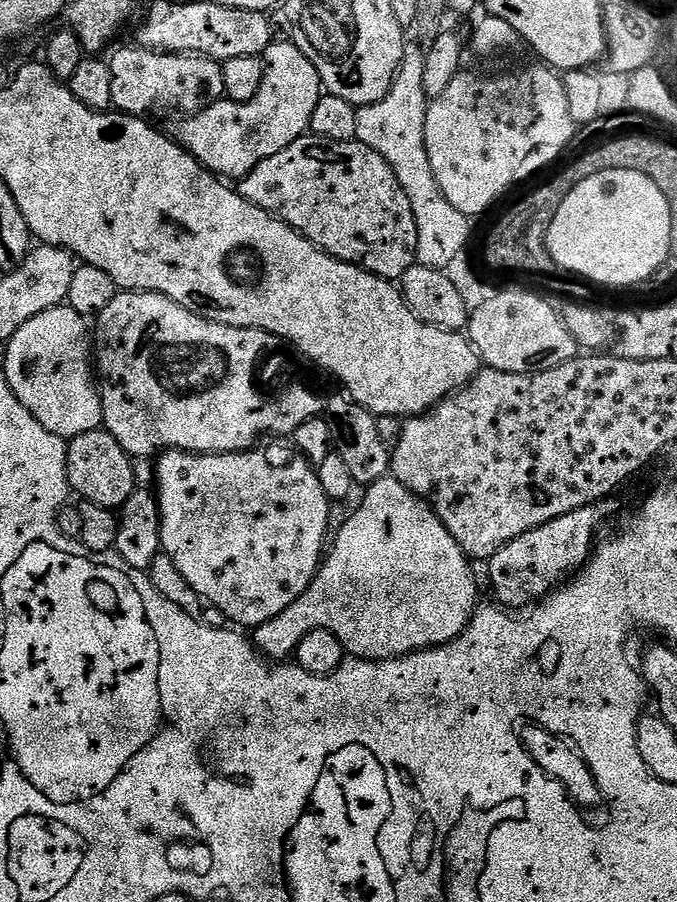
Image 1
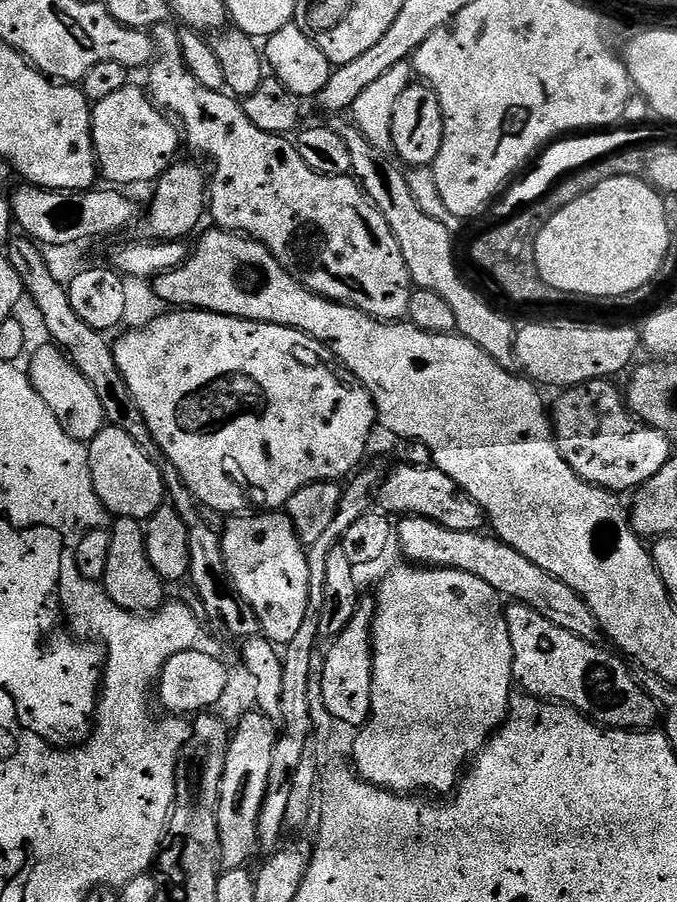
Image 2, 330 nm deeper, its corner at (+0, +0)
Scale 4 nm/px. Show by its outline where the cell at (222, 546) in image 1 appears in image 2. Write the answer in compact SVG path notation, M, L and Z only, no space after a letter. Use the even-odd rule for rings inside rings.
M260 510L255 514L236 514L225 528L220 541L226 554L226 568L232 586L258 614L260 632L273 644L283 646L294 638L306 618L310 590L310 566L306 545L301 542L292 519L280 510Z

